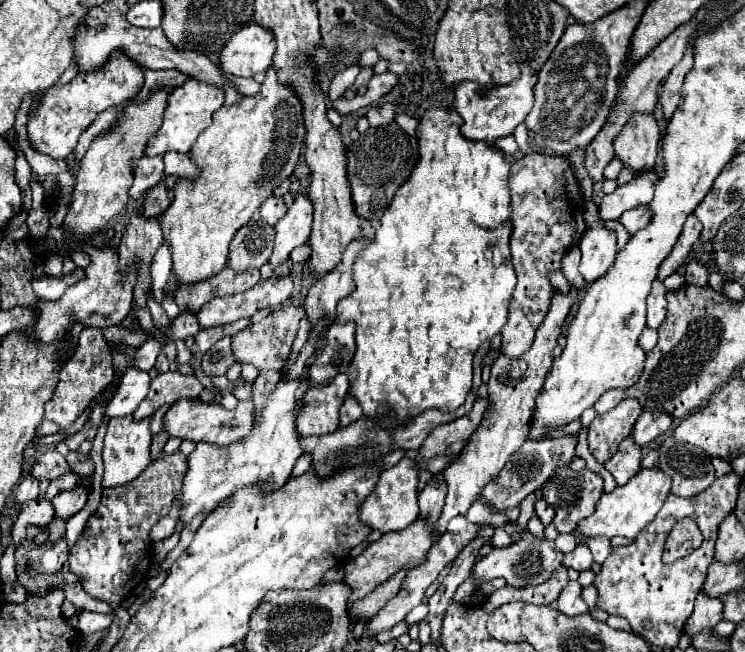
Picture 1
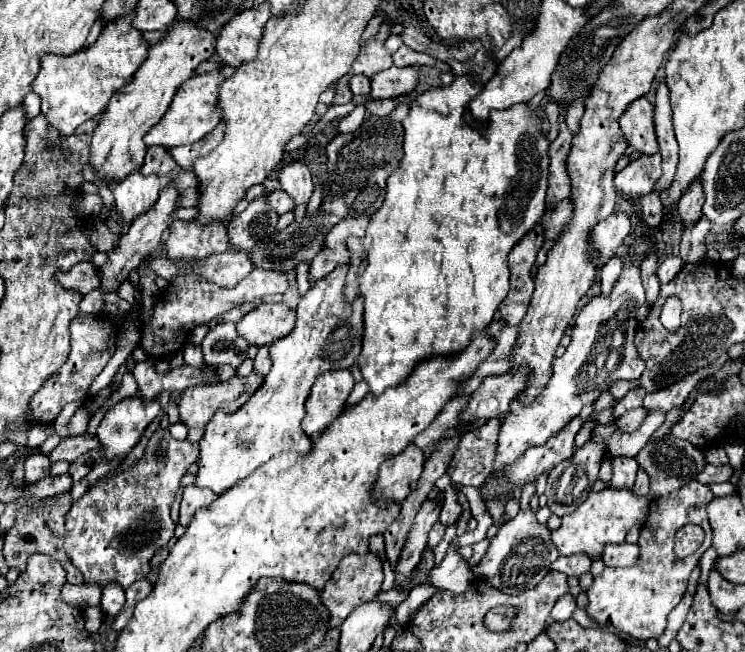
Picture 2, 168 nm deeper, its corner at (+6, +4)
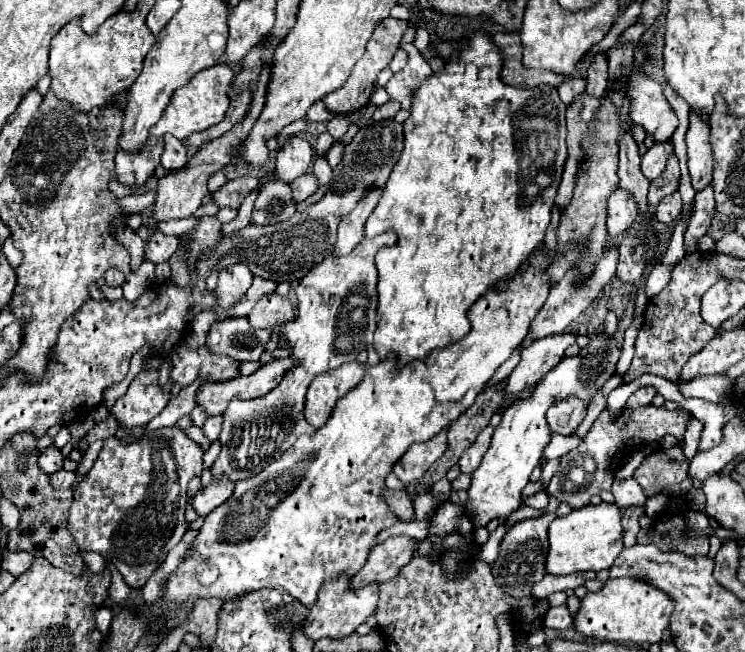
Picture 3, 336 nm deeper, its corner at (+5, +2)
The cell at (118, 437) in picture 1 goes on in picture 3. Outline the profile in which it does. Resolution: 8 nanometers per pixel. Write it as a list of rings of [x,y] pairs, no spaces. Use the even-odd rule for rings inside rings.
[[[140,371],[130,383],[126,395],[116,401],[112,411],[120,427],[132,429],[146,425],[168,405],[170,393],[160,387],[158,377],[158,371]]]

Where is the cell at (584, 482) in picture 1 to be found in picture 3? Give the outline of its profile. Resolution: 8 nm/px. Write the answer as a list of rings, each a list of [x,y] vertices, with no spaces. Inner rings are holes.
[[[646,405],[640,409],[624,407],[618,415],[612,415],[608,409],[604,409],[600,417],[594,421],[588,435],[582,439],[580,447],[568,453],[570,457],[582,457],[582,465],[572,465],[572,467],[566,467],[564,473],[556,473],[548,483],[546,491],[552,497],[556,497],[560,503],[570,503],[574,509],[588,505],[592,495],[598,495],[600,491],[610,489],[618,461],[626,451],[640,447],[644,443],[646,445],[656,443],[664,435],[674,435],[680,439],[686,431],[686,423],[690,417],[692,417],[690,411],[684,411],[684,409],[668,411],[666,407],[654,407],[654,405]]]

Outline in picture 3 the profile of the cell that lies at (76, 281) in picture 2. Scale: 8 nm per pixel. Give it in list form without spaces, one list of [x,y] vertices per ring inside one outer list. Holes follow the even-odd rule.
[[[110,269],[110,271],[106,271],[104,279],[106,279],[106,285],[110,285],[110,287],[122,287],[126,281],[126,275],[120,273],[118,269]]]

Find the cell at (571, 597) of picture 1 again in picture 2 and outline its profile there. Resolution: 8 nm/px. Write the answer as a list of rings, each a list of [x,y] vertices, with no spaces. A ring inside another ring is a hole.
[[[565,593],[563,597],[557,599],[557,603],[555,603],[553,611],[551,611],[551,617],[553,617],[555,621],[565,621],[565,619],[569,619],[569,617],[573,615],[575,609],[577,609],[575,597],[573,597],[571,593]]]

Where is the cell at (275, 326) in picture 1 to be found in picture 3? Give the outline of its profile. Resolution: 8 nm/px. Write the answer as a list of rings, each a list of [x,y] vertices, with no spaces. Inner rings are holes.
[[[278,293],[262,297],[254,309],[248,315],[248,321],[252,327],[266,329],[266,327],[280,327],[294,319],[294,305],[288,297],[282,297]]]

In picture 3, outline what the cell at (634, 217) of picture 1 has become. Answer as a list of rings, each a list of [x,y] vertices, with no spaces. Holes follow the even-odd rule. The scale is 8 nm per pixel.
[[[674,193],[666,199],[662,199],[662,203],[658,205],[658,211],[656,211],[656,221],[660,223],[672,223],[680,217],[680,209],[682,209],[682,199],[680,199],[680,193]]]

